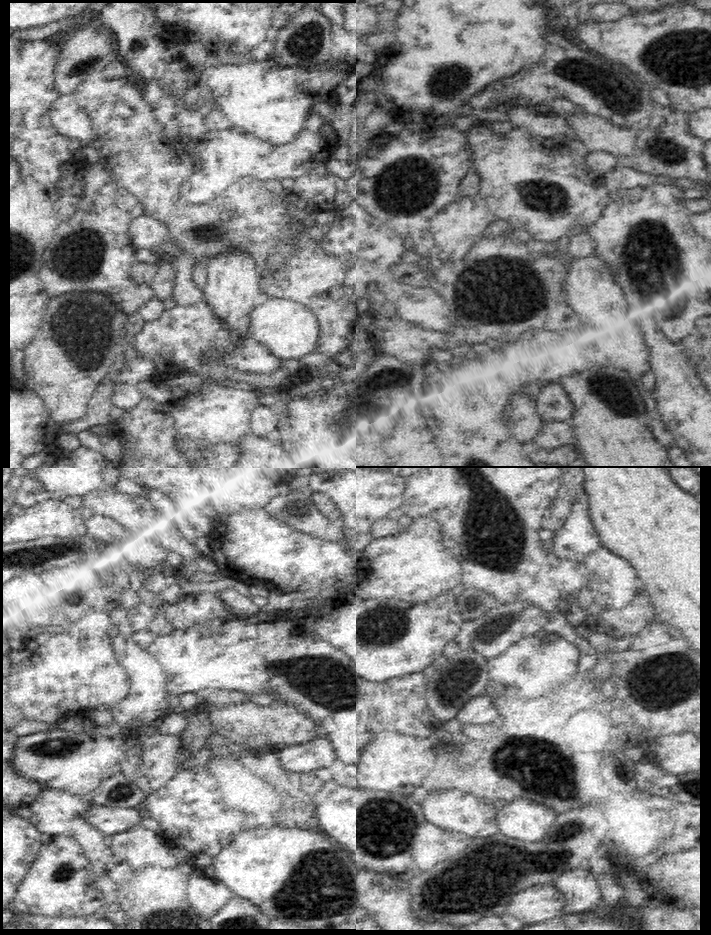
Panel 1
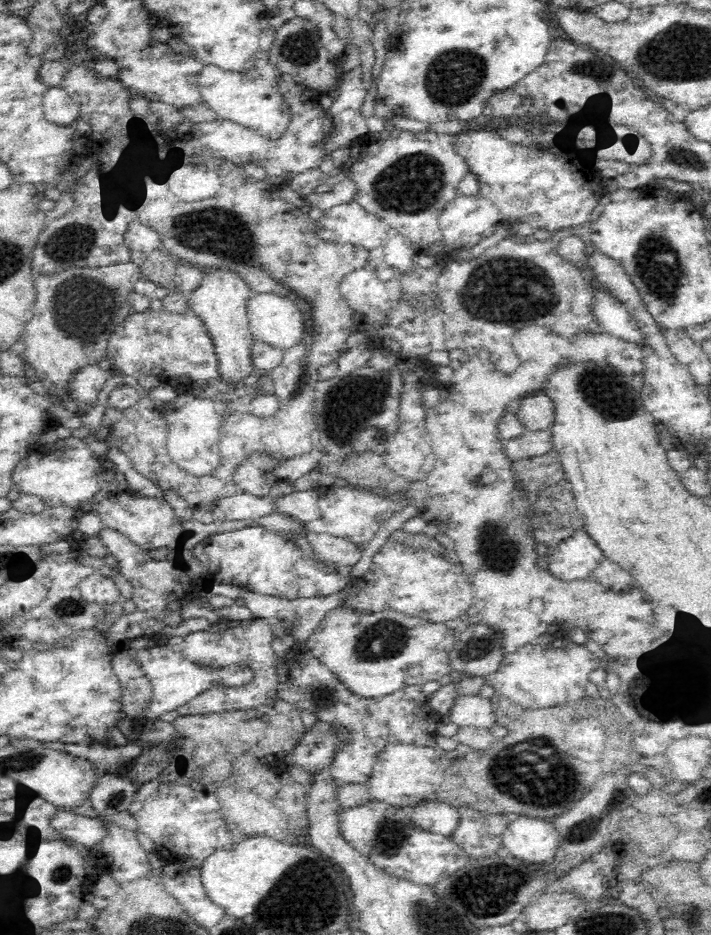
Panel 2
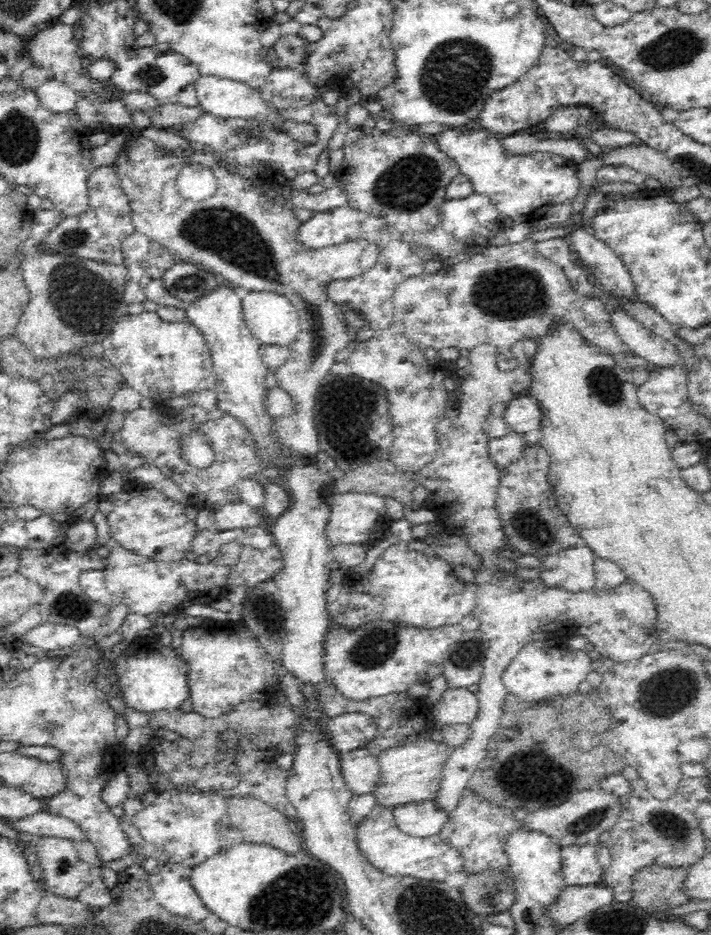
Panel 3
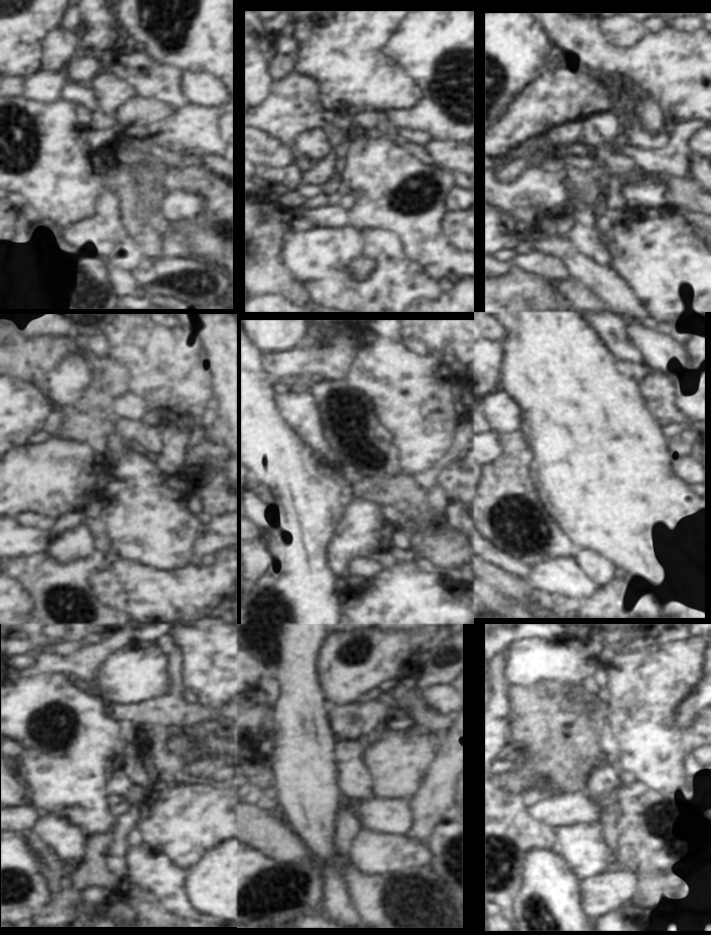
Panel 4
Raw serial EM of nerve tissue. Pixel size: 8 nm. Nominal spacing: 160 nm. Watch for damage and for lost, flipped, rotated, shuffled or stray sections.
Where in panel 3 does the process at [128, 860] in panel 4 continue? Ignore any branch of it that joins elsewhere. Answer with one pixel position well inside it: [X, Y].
[172, 884]

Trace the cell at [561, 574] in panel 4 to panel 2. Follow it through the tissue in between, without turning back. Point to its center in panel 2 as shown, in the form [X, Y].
[575, 558]

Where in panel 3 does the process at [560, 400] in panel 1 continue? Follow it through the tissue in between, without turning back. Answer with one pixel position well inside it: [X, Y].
[524, 414]

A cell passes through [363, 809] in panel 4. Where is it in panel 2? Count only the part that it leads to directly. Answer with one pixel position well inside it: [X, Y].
[435, 816]

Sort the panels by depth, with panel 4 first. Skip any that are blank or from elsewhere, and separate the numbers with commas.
4, 3, 2, 1

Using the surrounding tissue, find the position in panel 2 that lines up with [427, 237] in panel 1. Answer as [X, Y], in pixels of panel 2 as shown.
[433, 237]

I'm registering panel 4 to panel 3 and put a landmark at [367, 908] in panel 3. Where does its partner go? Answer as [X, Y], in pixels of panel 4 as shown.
[355, 901]

